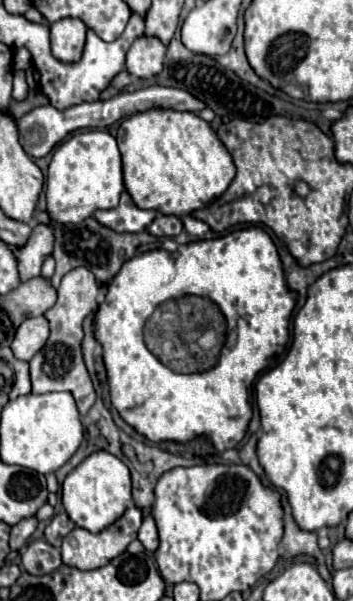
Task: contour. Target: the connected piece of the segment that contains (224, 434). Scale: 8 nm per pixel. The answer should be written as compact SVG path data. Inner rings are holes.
M261 227L239 229L209 241L193 241L181 245L177 251L169 253L165 249L153 249L139 253L123 263L121 271L107 285L105 301L99 305L93 319L93 335L103 347L103 365L107 371L111 405L131 425L139 435L149 441L179 441L185 443L197 435L211 437L217 451L237 447L243 439L247 425L251 421L249 393L261 371L269 369L269 360L279 364L279 355L287 348L289 341L289 319L295 307L295 293L287 289L283 265L277 255L273 239ZM199 295L209 297L223 309L227 317L227 343L221 347L219 361L213 369L203 373L181 375L165 367L143 341L143 325L155 307L167 299Z

